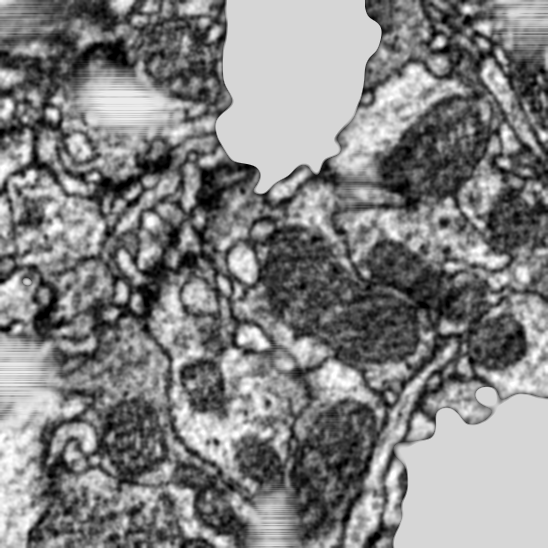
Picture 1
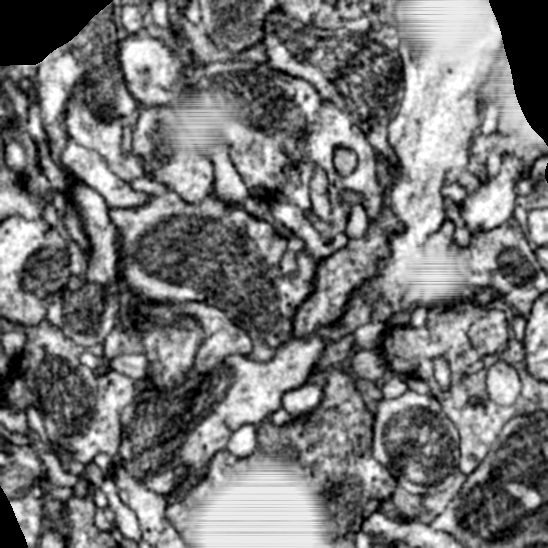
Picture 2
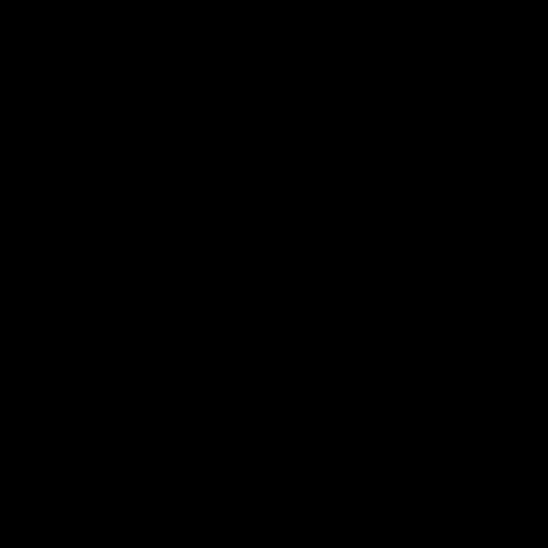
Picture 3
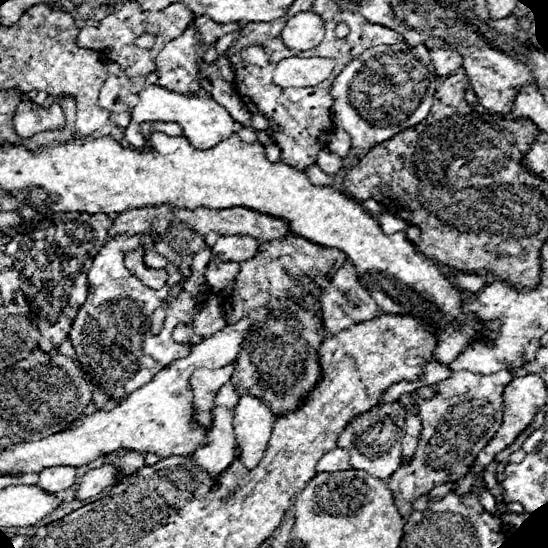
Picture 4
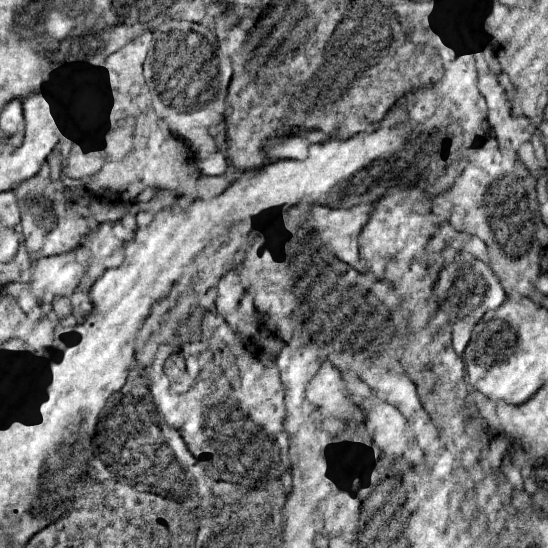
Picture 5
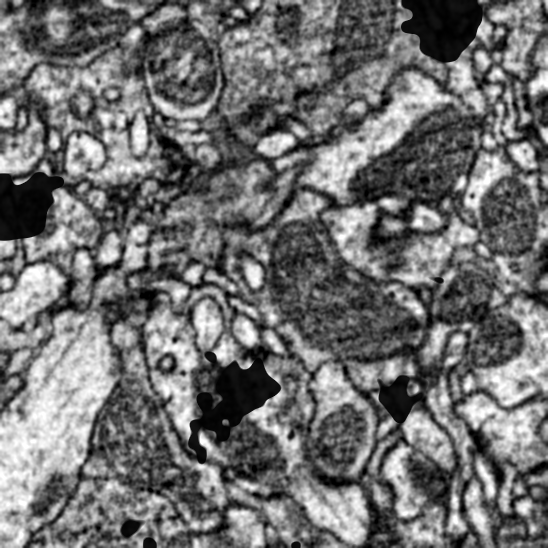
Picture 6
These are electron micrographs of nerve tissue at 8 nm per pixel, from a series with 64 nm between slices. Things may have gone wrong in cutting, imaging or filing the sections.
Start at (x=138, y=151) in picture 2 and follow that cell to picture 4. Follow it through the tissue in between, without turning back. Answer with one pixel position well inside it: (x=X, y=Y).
(x=205, y=383)

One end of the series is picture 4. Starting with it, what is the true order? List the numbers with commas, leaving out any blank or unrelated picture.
4, 5, 2, 6, 1

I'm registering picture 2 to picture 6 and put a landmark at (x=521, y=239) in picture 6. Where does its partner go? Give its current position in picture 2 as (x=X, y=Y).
(x=47, y=377)

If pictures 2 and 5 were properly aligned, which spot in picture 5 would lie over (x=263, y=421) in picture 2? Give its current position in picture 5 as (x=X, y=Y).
(x=326, y=136)

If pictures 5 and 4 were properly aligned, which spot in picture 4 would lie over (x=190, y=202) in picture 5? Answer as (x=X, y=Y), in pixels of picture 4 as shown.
(x=285, y=164)

